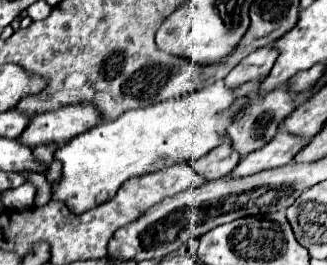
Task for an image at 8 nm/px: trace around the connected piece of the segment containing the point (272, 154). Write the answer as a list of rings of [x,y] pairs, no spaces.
[[[278,132],[266,148],[260,148],[258,152],[252,152],[250,156],[242,158],[232,176],[250,176],[252,172],[262,172],[270,168],[278,168],[284,164],[290,164],[294,156],[308,144],[308,138],[294,136],[288,132]]]

